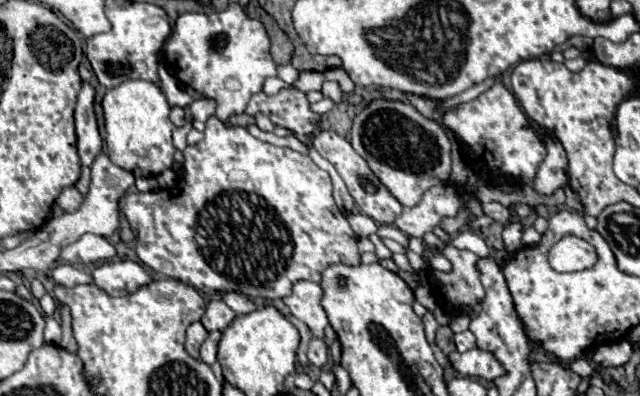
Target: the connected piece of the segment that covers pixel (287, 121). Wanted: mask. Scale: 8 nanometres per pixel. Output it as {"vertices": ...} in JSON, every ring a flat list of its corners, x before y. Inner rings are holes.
{"vertices":[[286,88,278,92,276,96,258,92,248,102,246,114,256,116,258,112,264,112,276,126,282,126,286,130,292,130,296,136,310,136,314,128,318,126,320,116,314,114,308,108,306,94,296,88]]}

